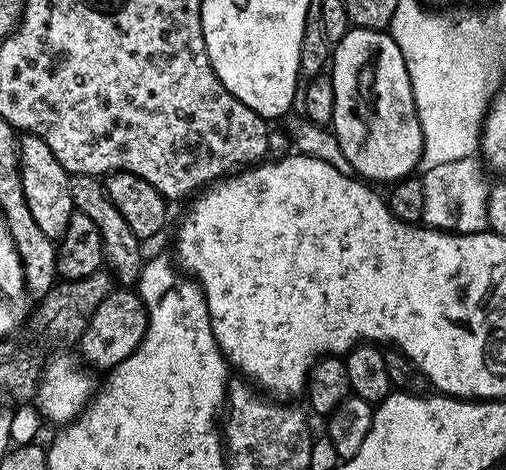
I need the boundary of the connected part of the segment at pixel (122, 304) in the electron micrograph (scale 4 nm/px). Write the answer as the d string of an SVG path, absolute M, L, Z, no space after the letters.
M115 289L96 309L92 321L88 321L88 329L79 337L76 344L77 354L87 368L99 367L102 373L109 373L124 357L128 357L144 341L144 333L150 324L150 314L142 304L141 297L134 289Z

